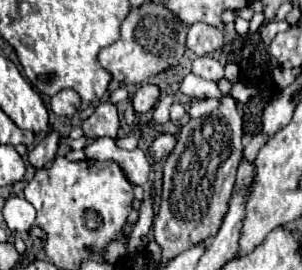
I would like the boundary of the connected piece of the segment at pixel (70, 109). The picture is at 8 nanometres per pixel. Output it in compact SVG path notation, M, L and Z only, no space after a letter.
M61 90L51 98L51 110L57 116L73 116L81 108L81 98L75 90Z

